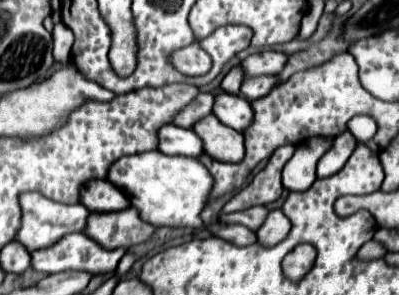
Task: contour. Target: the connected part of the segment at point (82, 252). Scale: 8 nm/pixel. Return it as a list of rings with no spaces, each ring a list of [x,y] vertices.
[[[71,233],[71,237],[63,237],[63,241],[57,241],[51,249],[37,249],[31,253],[31,269],[49,275],[59,271],[87,271],[91,275],[109,273],[115,271],[126,251],[107,251],[85,233]]]

